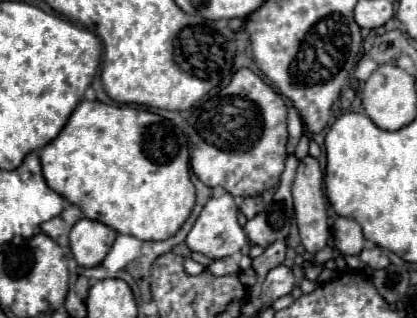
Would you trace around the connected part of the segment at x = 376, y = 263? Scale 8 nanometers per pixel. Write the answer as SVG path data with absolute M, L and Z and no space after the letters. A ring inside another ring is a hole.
M365 247L359 255L359 259L363 263L367 263L371 269L381 269L389 265L389 257L385 255L385 251L381 247Z

